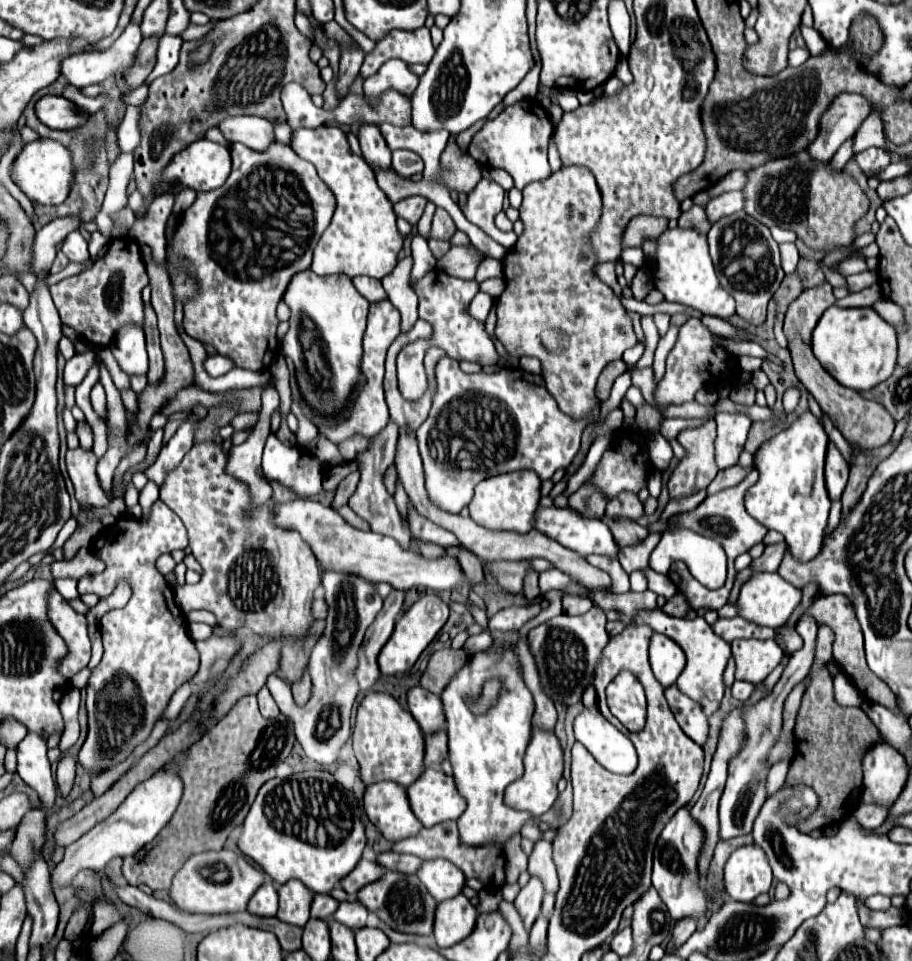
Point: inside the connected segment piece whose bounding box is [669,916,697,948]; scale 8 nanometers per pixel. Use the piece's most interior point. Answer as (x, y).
(683, 929)

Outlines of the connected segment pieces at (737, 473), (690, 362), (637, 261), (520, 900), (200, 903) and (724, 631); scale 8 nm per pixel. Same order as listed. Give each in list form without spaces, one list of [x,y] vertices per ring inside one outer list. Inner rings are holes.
[[[753,464],[747,466],[747,468],[743,468],[743,466],[739,466],[739,468],[731,466],[731,468],[719,472],[719,474],[715,476],[715,480],[709,484],[707,494],[713,494],[713,492],[719,492],[719,490],[723,490],[723,488],[727,488],[727,486],[739,484],[739,480],[743,480],[743,476],[747,474],[747,470],[753,470],[753,468],[755,468]]]
[[[689,318],[679,328],[677,344],[669,352],[669,356],[667,356],[667,370],[665,370],[665,376],[657,384],[655,398],[663,406],[693,402],[695,396],[697,396],[697,392],[705,384],[711,386],[711,388],[715,388],[715,386],[737,388],[739,374],[741,374],[741,370],[739,370],[739,364],[737,364],[737,356],[733,356],[725,348],[723,342],[719,342],[709,330],[705,330],[697,318]]]
[[[627,248],[627,250],[623,250],[621,260],[623,260],[623,262],[633,264],[635,268],[641,268],[641,266],[643,266],[643,262],[645,262],[645,254],[643,254],[643,250],[641,250],[641,248]]]
[[[531,876],[531,880],[527,882],[525,888],[521,888],[519,896],[515,898],[515,908],[519,910],[525,928],[529,930],[533,926],[533,922],[537,920],[537,916],[541,914],[541,902],[545,896],[545,886],[537,876]]]
[[[221,850],[221,852],[201,852],[191,856],[185,866],[175,874],[173,886],[171,886],[171,898],[177,908],[193,914],[223,914],[223,912],[243,912],[247,908],[249,898],[257,892],[257,888],[265,882],[263,870],[259,870],[255,864],[251,864],[243,854],[235,854],[231,850]],[[223,862],[229,870],[229,880],[223,884],[209,882],[203,874],[201,868],[209,868],[213,864]]]
[[[741,616],[719,618],[711,628],[717,636],[721,636],[727,642],[741,640],[741,638],[773,638],[775,636],[775,630],[771,630],[767,626],[751,624],[751,622],[743,620]]]

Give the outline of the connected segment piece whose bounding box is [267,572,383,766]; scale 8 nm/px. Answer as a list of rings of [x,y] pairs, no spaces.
[[[343,572],[323,574],[323,588],[325,588],[325,602],[329,606],[329,614],[325,618],[325,630],[311,650],[311,660],[309,660],[309,672],[313,680],[311,700],[305,706],[293,704],[291,688],[283,684],[283,680],[279,680],[279,676],[275,674],[269,676],[267,688],[275,698],[279,710],[289,720],[293,720],[297,742],[303,746],[305,754],[317,764],[327,766],[337,760],[339,748],[351,736],[351,708],[359,692],[355,680],[351,680],[351,672],[357,666],[357,648],[361,646],[365,630],[381,612],[383,598],[375,590],[375,582]]]

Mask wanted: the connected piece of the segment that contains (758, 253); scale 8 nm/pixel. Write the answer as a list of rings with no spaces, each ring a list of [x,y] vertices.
[[[739,212],[715,222],[707,238],[719,282],[735,298],[737,314],[755,326],[763,324],[767,318],[767,304],[785,278],[785,272],[779,264],[779,248],[771,238],[769,228],[753,216]]]

